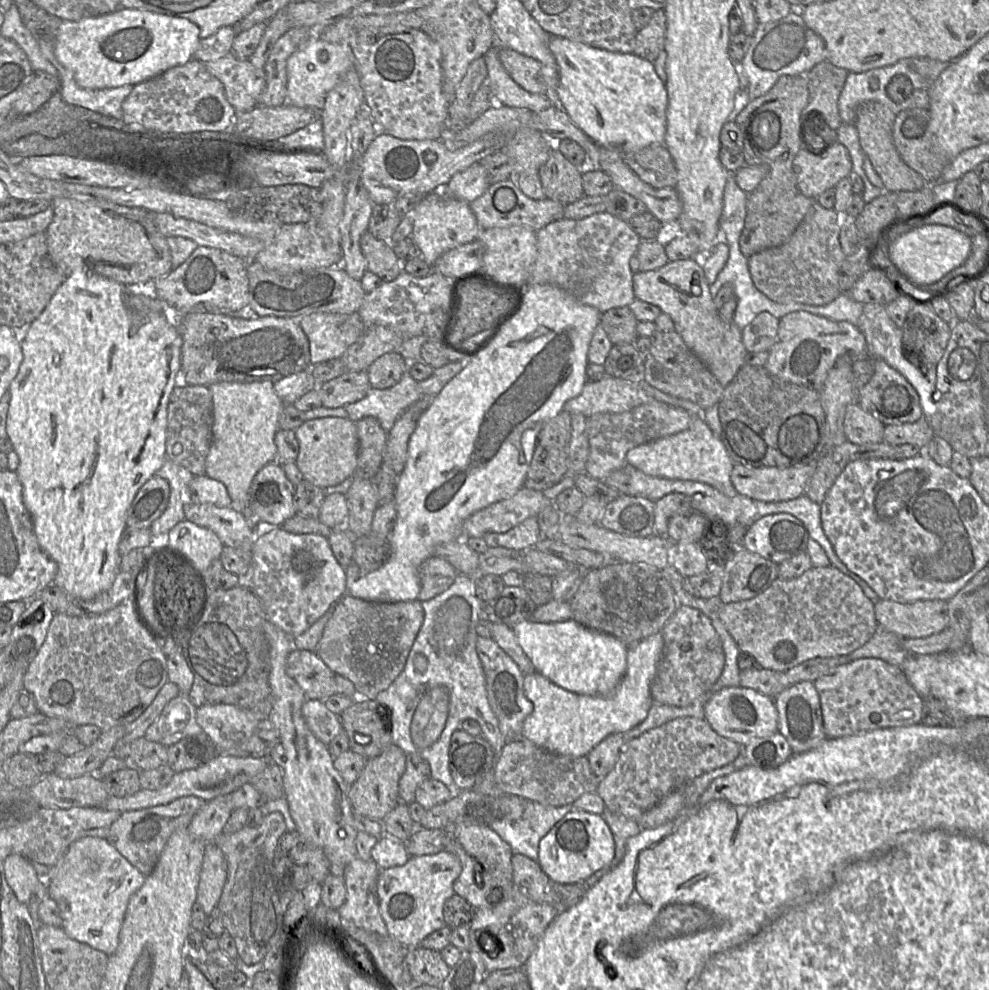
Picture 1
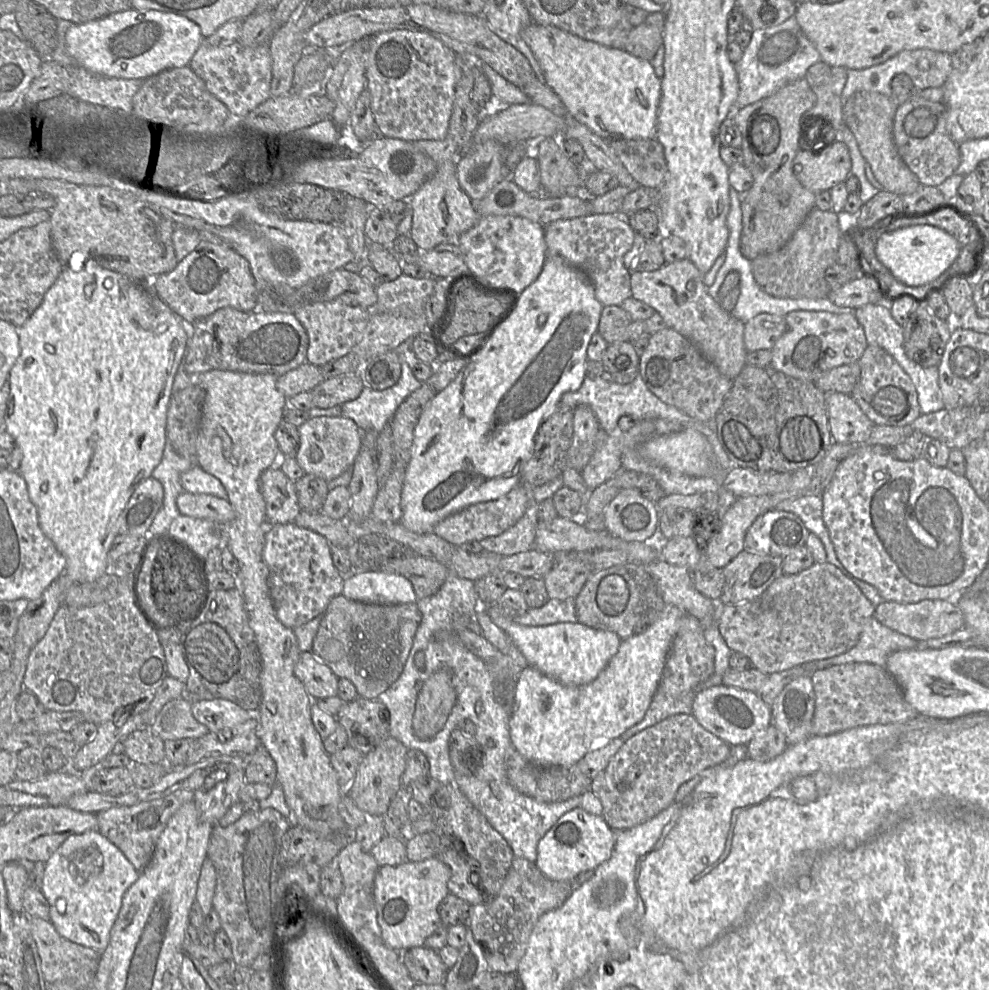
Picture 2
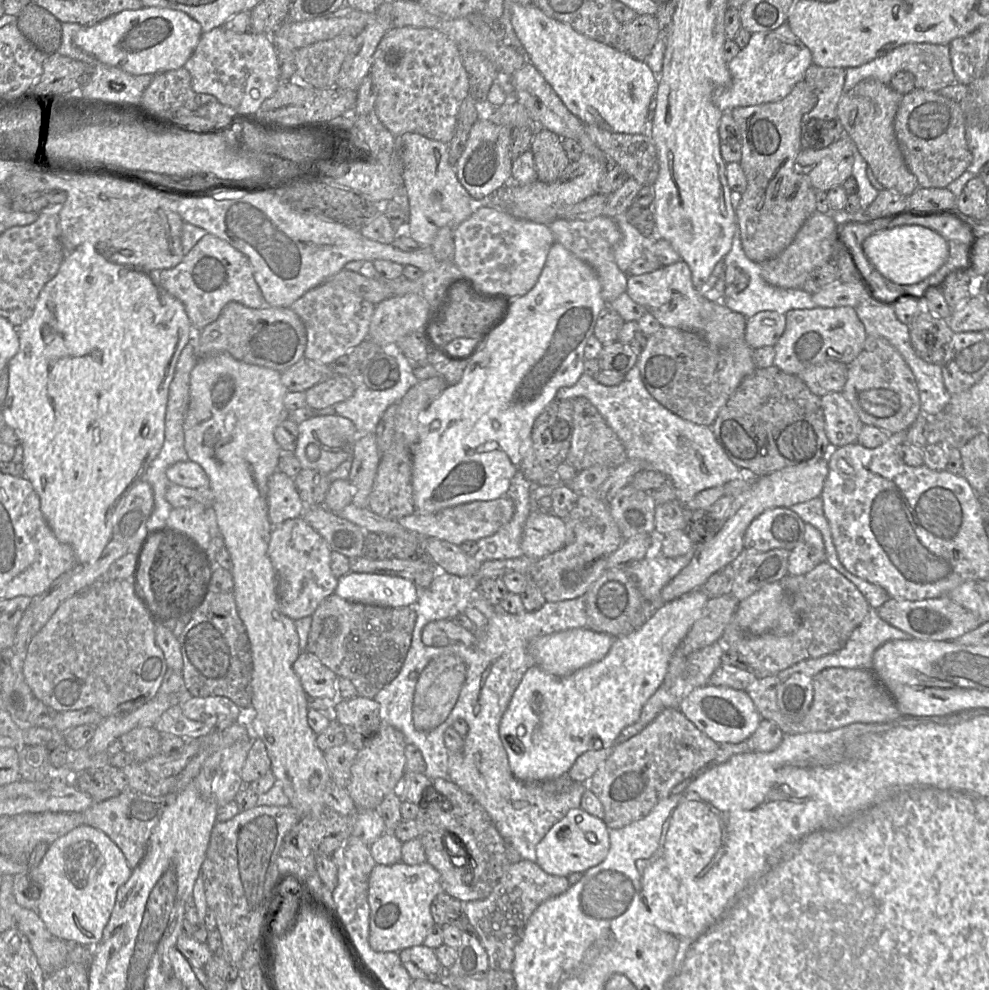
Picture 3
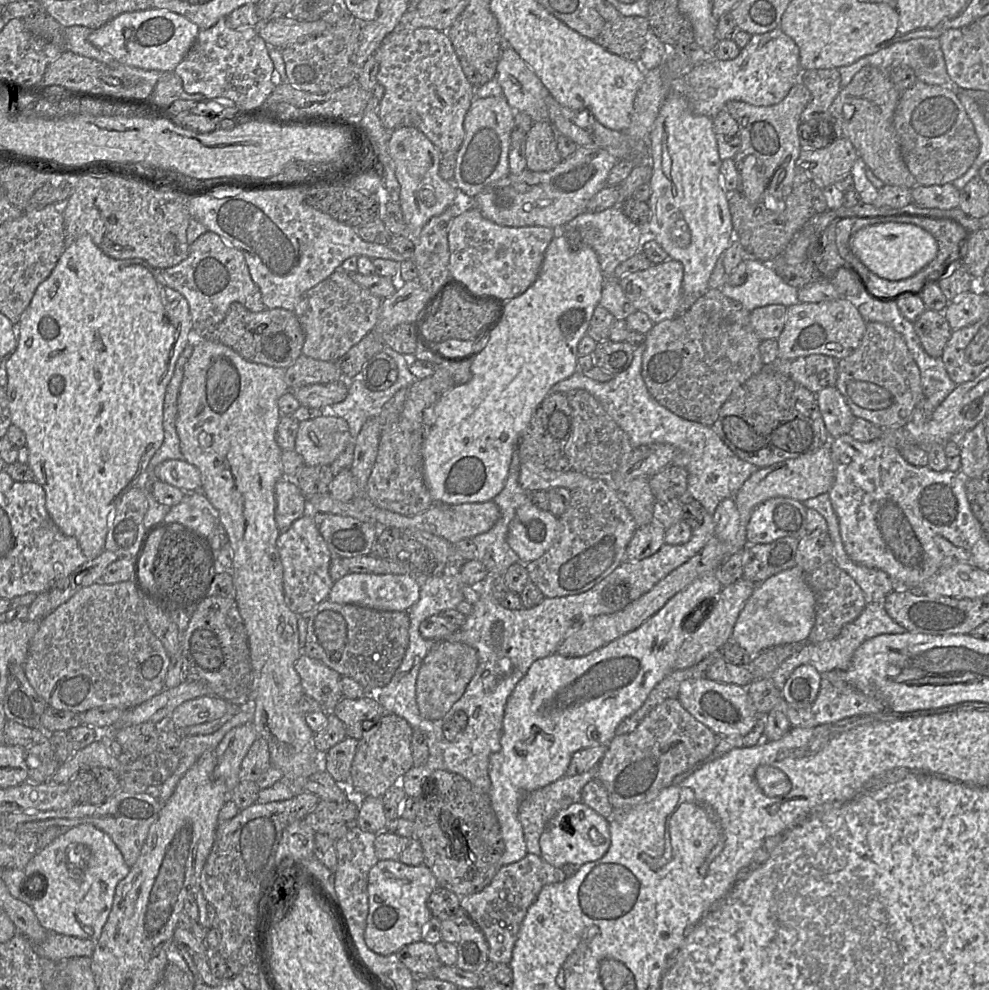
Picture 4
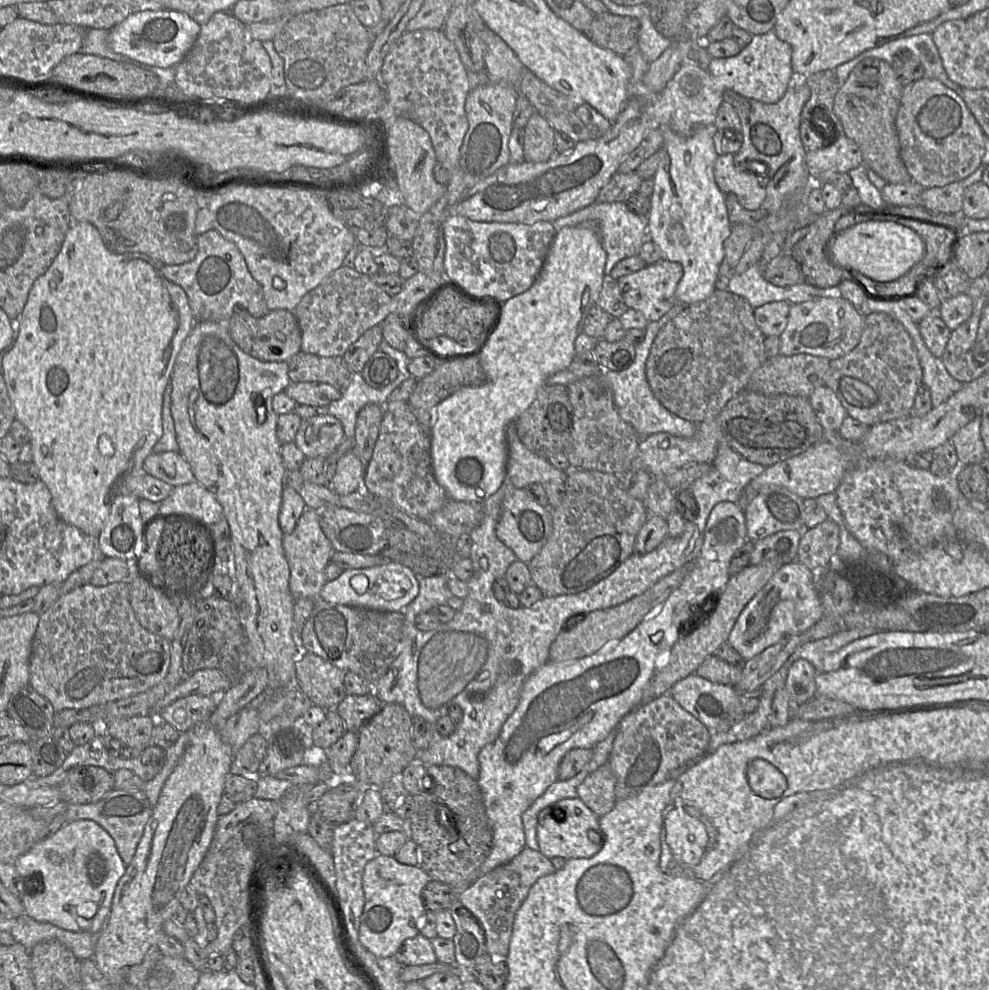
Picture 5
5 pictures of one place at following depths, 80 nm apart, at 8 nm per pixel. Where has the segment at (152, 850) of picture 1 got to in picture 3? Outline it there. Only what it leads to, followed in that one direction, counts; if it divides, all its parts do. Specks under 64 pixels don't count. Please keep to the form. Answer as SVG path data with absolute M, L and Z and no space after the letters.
M127 789L118 796L96 802L84 810L83 825L89 825L104 832L120 848L133 870L146 853L153 828L158 824L163 812L175 802L177 795L178 791L171 791L166 795L154 797Z

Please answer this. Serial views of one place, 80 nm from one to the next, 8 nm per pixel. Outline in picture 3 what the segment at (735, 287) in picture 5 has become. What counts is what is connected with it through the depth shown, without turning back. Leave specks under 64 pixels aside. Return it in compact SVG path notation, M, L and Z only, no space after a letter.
M737 226L737 231L732 240L731 249L728 252L728 254L724 257L723 263L724 263L724 267L731 263L737 264L742 269L742 272L747 274L747 276L749 277L748 286L743 291L736 294L735 296L724 297L724 290L726 288L726 285L725 285L725 273L723 271L722 275L720 275L714 287L708 292L702 292L702 293L707 299L711 301L721 301L726 307L744 315L746 318L750 318L754 316L756 313L766 310L776 311L781 314L786 314L788 311L793 309L811 309L818 307L813 302L812 295L809 294L808 292L805 292L802 289L785 289L785 288L775 287L768 284L762 278L760 271L760 263L755 263L751 261L749 258L747 258L742 249L738 226Z

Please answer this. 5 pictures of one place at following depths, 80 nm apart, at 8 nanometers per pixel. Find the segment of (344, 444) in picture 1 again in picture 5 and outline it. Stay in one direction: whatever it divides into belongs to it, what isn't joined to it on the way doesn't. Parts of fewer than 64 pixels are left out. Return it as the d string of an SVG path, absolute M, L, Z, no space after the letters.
M327 414L302 419L294 442L305 457L315 458L335 452L344 437L341 421Z

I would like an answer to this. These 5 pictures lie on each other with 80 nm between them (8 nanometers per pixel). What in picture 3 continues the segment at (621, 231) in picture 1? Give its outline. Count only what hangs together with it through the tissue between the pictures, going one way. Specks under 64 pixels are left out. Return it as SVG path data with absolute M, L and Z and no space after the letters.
M599 216L591 220L556 218L548 226L555 242L563 245L571 254L594 269L599 278L602 297L606 304L610 304L626 292L628 274L619 269L614 259L614 247L622 236L614 219L607 216Z

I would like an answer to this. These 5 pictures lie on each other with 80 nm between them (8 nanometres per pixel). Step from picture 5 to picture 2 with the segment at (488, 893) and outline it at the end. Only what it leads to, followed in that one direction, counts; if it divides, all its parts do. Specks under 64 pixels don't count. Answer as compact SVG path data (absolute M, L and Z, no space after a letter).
M511 868L492 902L470 905L467 927L483 951L489 971L515 973L540 917L562 906L572 892L570 881L531 882Z

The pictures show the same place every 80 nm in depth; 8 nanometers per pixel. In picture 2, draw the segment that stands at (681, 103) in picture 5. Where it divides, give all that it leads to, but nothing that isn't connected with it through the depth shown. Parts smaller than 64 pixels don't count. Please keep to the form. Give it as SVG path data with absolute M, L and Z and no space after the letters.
M795 16L771 28L752 30L743 57L734 64L739 83L735 106L745 107L771 96L786 84L804 78L807 70L820 61L820 53L805 36Z

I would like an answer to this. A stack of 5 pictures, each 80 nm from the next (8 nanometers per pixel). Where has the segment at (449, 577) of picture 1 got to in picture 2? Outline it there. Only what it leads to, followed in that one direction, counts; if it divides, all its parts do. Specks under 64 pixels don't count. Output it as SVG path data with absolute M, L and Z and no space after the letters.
M421 555L390 560L373 571L404 576L412 583L418 599L436 594L450 573L447 565Z

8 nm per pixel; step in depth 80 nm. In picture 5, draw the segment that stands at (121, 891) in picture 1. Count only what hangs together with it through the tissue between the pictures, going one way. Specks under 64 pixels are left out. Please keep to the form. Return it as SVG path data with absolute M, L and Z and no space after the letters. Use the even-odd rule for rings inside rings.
M93 820L68 822L53 835L47 836L35 844L28 852L20 856L14 864L21 878L20 901L27 915L39 922L50 923L71 932L99 934L105 927L111 910L114 891L119 879L126 871L113 838ZM30 875L37 875L30 877ZM35 879L34 884L26 881ZM24 890L37 893L26 893Z

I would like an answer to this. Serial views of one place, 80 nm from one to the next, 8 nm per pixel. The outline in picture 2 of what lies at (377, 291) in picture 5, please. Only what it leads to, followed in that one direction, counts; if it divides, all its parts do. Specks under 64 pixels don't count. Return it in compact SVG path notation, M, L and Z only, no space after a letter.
M342 300L317 302L296 310L294 315L305 328L309 338L307 362L321 366L348 354L361 339L371 314L370 308L352 306Z

